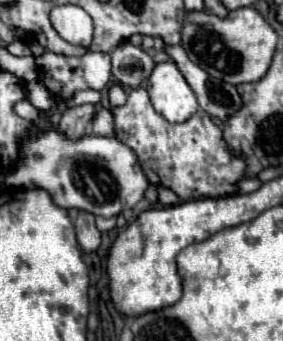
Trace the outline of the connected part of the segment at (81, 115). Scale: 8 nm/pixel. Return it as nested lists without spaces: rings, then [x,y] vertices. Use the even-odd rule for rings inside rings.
[[[80,105],[80,107],[72,107],[68,111],[64,111],[60,123],[58,123],[58,131],[62,131],[68,139],[80,139],[82,135],[86,135],[90,129],[90,121],[96,113],[94,105]]]

